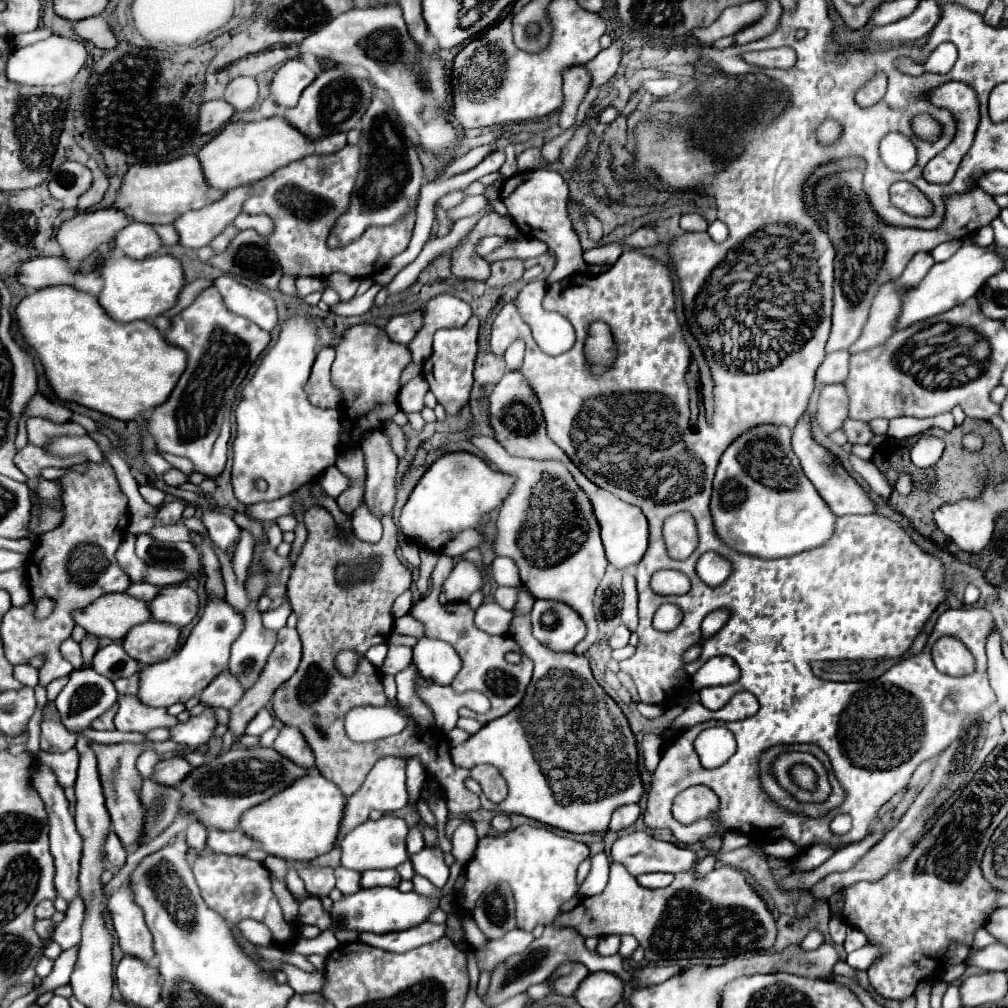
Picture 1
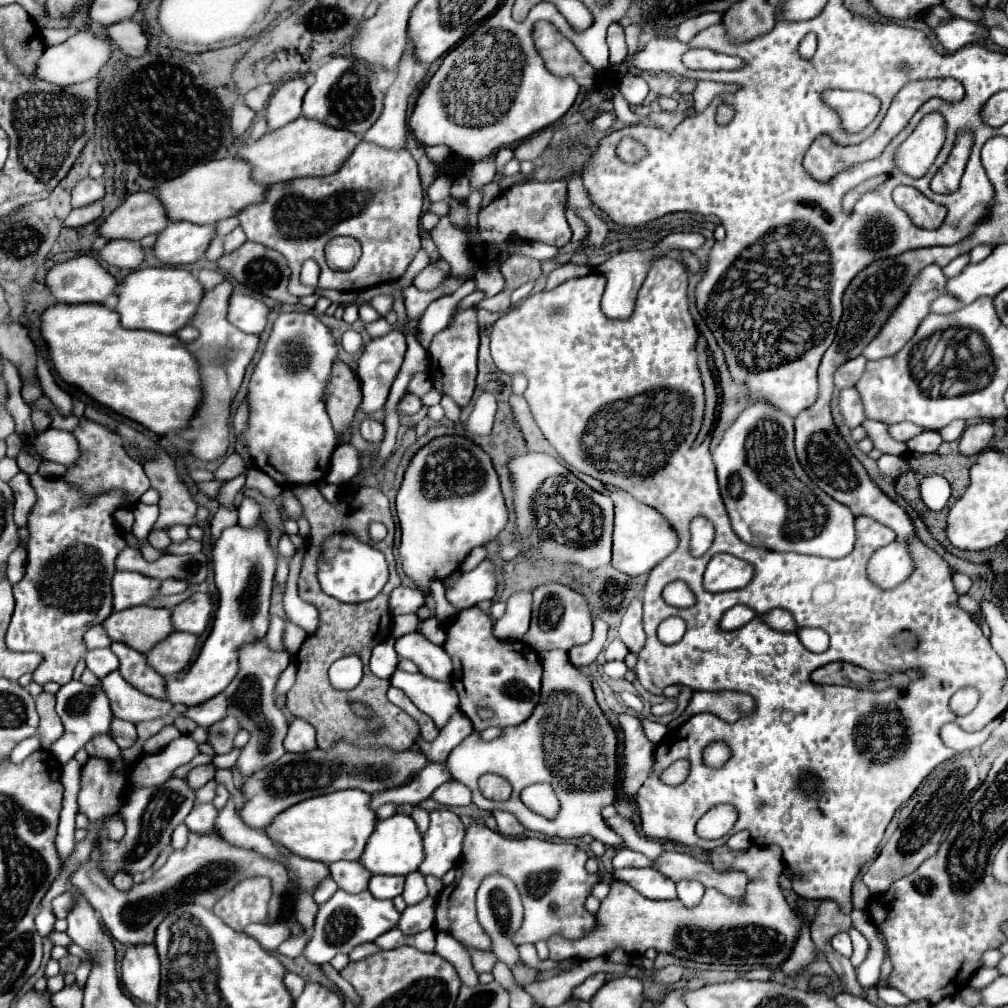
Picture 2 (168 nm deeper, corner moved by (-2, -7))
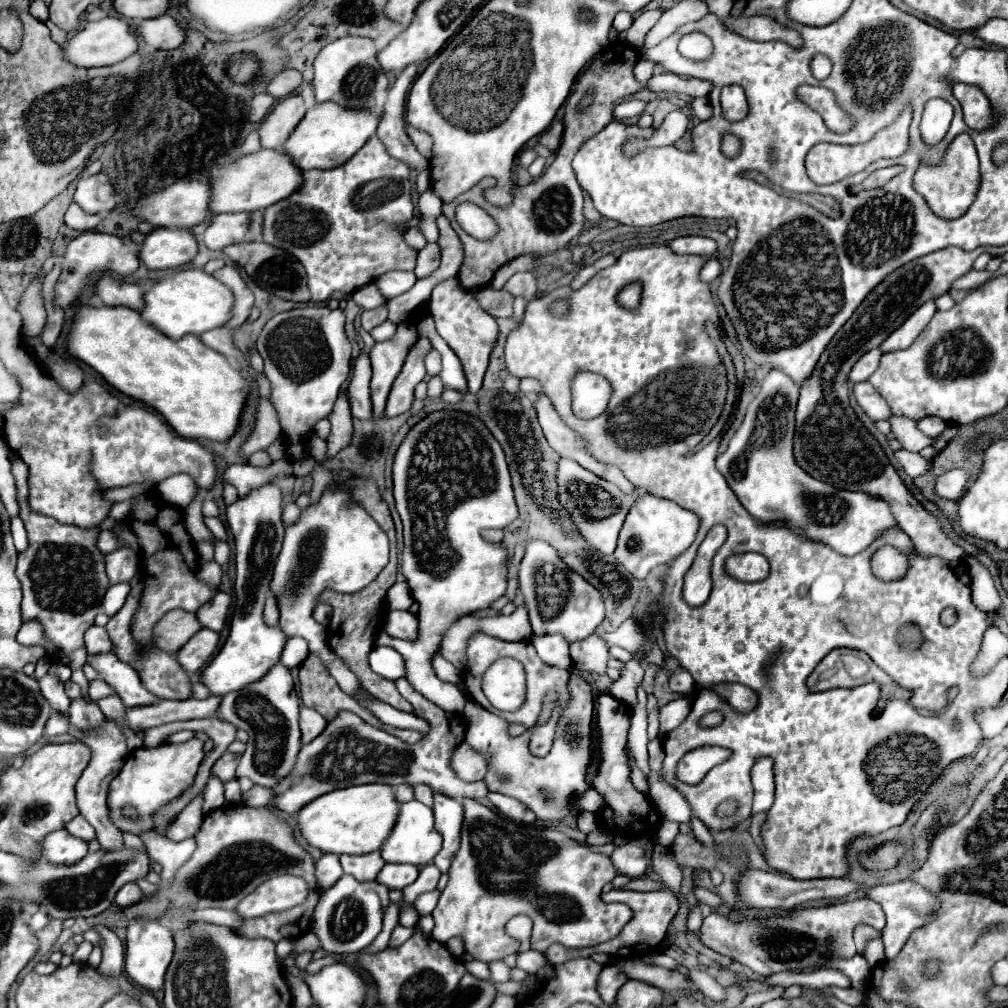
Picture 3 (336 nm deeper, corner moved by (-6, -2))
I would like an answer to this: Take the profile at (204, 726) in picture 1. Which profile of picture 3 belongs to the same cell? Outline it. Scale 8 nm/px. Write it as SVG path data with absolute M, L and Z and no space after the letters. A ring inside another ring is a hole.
M190 739L186 743L164 743L154 749L140 747L132 751L122 767L122 771L112 779L110 789L108 789L108 817L110 821L124 833L134 833L142 835L146 831L154 831L154 813L174 799L178 799L182 793L186 793L194 785L194 777L198 771L198 765L204 757L202 753L202 741L200 739ZM124 805L134 805L138 809L138 821L124 819L120 815Z

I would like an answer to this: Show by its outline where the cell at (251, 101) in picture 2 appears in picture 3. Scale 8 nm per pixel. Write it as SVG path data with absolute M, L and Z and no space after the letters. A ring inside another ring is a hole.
M284 69L282 73L278 73L266 87L266 93L272 93L276 99L284 99L292 93L298 91L298 87L302 85L304 77L300 71L294 69Z

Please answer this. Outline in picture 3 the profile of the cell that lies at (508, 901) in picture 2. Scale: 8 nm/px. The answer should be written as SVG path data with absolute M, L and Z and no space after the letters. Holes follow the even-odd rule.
M526 951L526 953L518 953L518 961L516 967L524 969L526 973L536 975L542 967L544 967L544 953L538 951Z

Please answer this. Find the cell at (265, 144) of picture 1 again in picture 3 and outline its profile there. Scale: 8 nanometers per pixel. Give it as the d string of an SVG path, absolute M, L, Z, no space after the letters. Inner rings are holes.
M334 101L312 105L304 121L294 129L292 137L284 143L284 153L288 153L294 163L302 169L334 169L346 163L374 133L380 123L380 113L370 109L346 109Z

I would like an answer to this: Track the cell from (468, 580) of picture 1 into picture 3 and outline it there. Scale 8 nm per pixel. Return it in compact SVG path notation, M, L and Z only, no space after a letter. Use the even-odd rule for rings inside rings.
M440 409L440 411L434 411L434 413L428 413L426 417L422 417L404 437L404 441L400 443L398 451L396 451L396 457L394 457L394 465L392 465L392 481L394 481L394 499L396 499L396 511L404 523L404 551L402 551L402 575L406 577L406 583L410 587L410 593L414 597L414 601L420 605L418 609L418 637L414 641L400 641L396 637L388 637L386 632L378 633L376 637L376 645L388 645L392 649L396 649L404 661L406 661L406 679L414 685L416 691L420 691L424 697L430 697L432 703L436 703L444 711L452 713L462 713L464 711L464 705L466 705L466 699L462 695L462 691L458 689L457 684L452 684L444 681L440 681L432 669L432 659L434 655L438 653L440 649L440 643L442 643L442 637L446 635L446 631L450 629L450 625L454 625L456 619L464 617L464 615L470 615L470 613L476 613L476 611L482 611L482 609L488 609L498 597L502 597L506 593L506 561L508 561L508 553L504 549L504 545L500 543L490 543L482 537L482 531L484 529L502 529L502 527L508 527L516 517L518 517L518 507L514 503L514 493L512 493L512 485L510 485L510 473L508 473L508 465L506 465L506 459L504 459L504 451L500 449L500 443L492 437L492 433L488 431L488 427L474 415L470 413L462 413L462 411L454 411L454 409Z

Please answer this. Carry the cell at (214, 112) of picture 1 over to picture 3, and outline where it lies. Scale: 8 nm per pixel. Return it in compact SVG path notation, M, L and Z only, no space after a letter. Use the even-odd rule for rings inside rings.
M258 93L250 103L250 121L260 123L268 115L268 111L272 109L274 103L276 103L276 97L272 97L268 93Z

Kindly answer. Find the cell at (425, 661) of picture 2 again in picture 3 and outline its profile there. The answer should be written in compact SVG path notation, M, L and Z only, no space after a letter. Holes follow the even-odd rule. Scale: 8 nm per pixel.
M388 611L384 631L392 637L412 641L412 639L416 639L416 633L418 633L418 621L408 611Z

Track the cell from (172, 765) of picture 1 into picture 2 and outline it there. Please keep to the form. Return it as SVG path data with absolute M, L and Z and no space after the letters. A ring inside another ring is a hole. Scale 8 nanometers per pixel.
M206 764L206 766L196 766L196 768L192 768L190 772L188 772L188 776L186 776L186 782L188 782L188 786L190 788L202 788L208 780L212 780L214 778L214 766L212 764Z

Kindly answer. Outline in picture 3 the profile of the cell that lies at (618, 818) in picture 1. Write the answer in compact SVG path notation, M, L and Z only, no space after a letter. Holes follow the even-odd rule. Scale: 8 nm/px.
M588 789L588 791L584 791L582 795L578 795L578 797L574 799L574 809L578 809L578 811L598 813L600 805L602 805L602 797L600 797L594 789Z

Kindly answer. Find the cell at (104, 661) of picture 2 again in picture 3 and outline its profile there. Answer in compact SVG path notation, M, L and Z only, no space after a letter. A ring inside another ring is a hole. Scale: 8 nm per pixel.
M92 625L88 629L88 633L84 633L84 643L86 643L86 649L90 655L112 649L112 641L106 633L106 627L98 627L98 625Z

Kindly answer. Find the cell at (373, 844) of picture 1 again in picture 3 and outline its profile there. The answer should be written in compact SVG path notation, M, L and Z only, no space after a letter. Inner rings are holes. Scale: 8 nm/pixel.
M408 801L400 807L398 823L392 829L392 833L386 839L380 853L386 863L412 863L416 867L424 867L424 865L432 863L432 859L438 855L440 849L442 849L442 835L434 827L432 809L418 801Z

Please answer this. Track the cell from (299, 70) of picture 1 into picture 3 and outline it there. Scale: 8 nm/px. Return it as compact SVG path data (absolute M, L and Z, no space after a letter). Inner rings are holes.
M298 93L278 101L268 117L264 117L264 123L260 125L260 145L264 149L276 149L286 143L290 133L296 129L296 125L302 121L306 113L306 105Z

